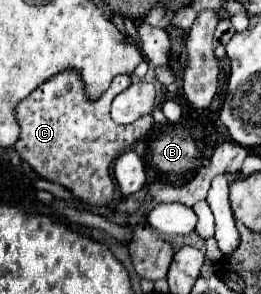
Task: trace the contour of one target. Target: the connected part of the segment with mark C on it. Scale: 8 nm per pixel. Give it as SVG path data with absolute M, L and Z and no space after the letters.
M60 73L44 85L40 85L26 101L16 109L18 123L22 127L16 151L28 165L44 179L54 181L70 189L78 199L90 205L108 205L118 193L112 181L112 163L122 153L144 139L154 125L150 115L140 117L130 125L116 125L110 117L110 103L116 95L128 89L132 83L130 75L114 77L108 91L94 103L84 95L82 81L74 73Z

